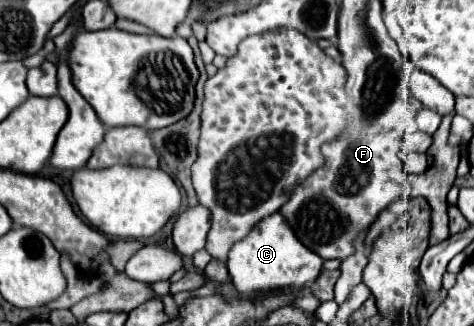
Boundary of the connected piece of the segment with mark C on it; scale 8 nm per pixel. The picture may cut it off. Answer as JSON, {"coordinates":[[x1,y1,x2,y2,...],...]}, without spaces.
{"coordinates":[[278,211,274,217,264,217,264,221,260,221,260,225,252,229,252,233,248,233,248,237,232,245,226,267,236,289,248,297,254,293,266,293,276,289,310,287,322,271,322,259,298,241,290,225,284,221,282,213]]}

